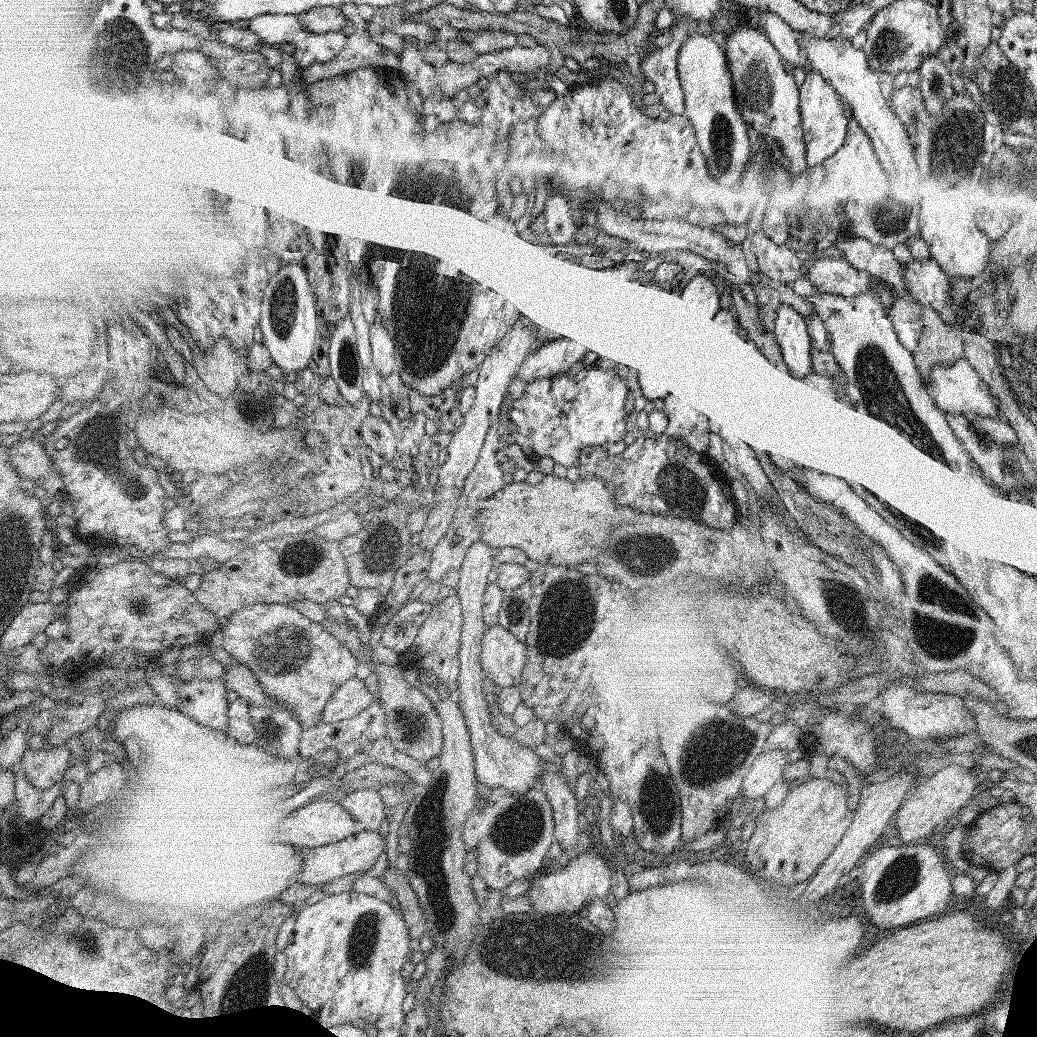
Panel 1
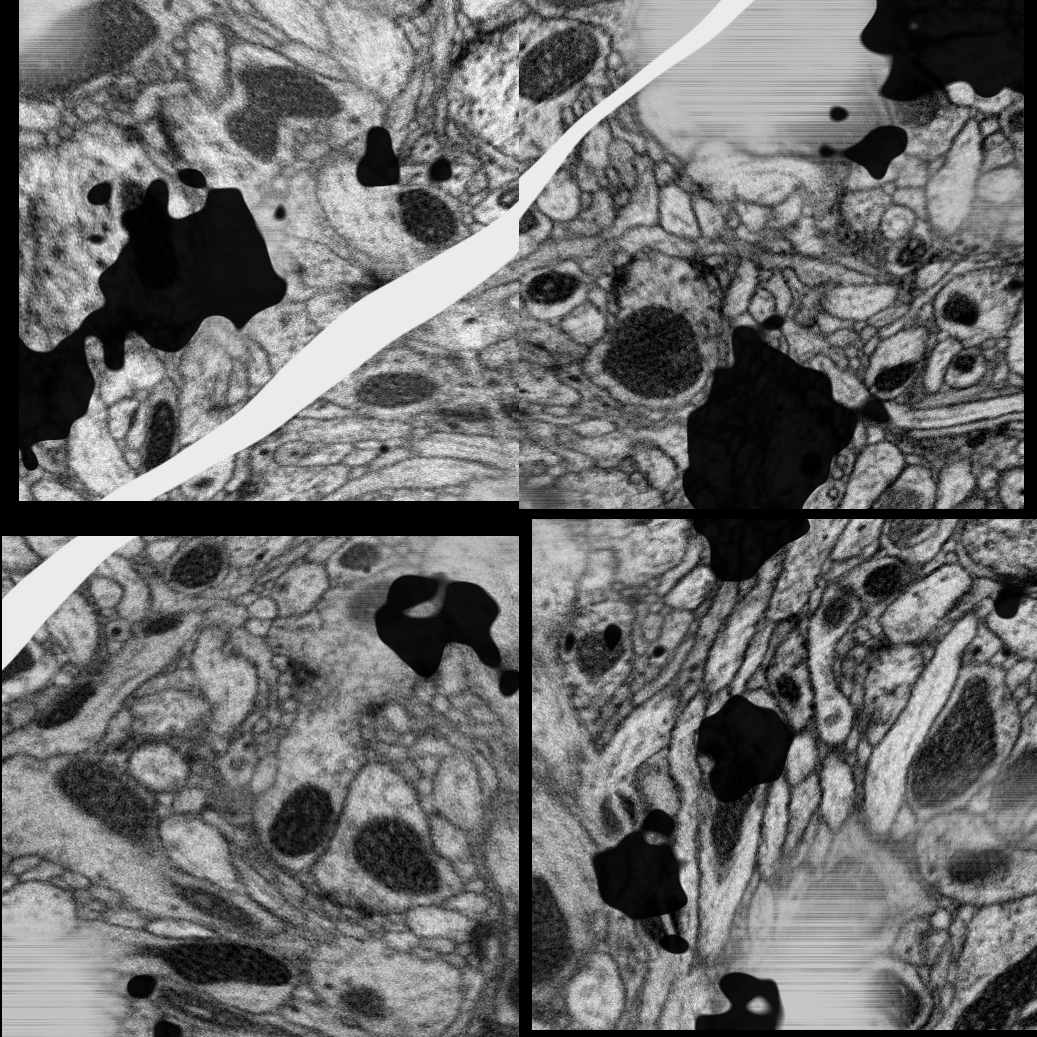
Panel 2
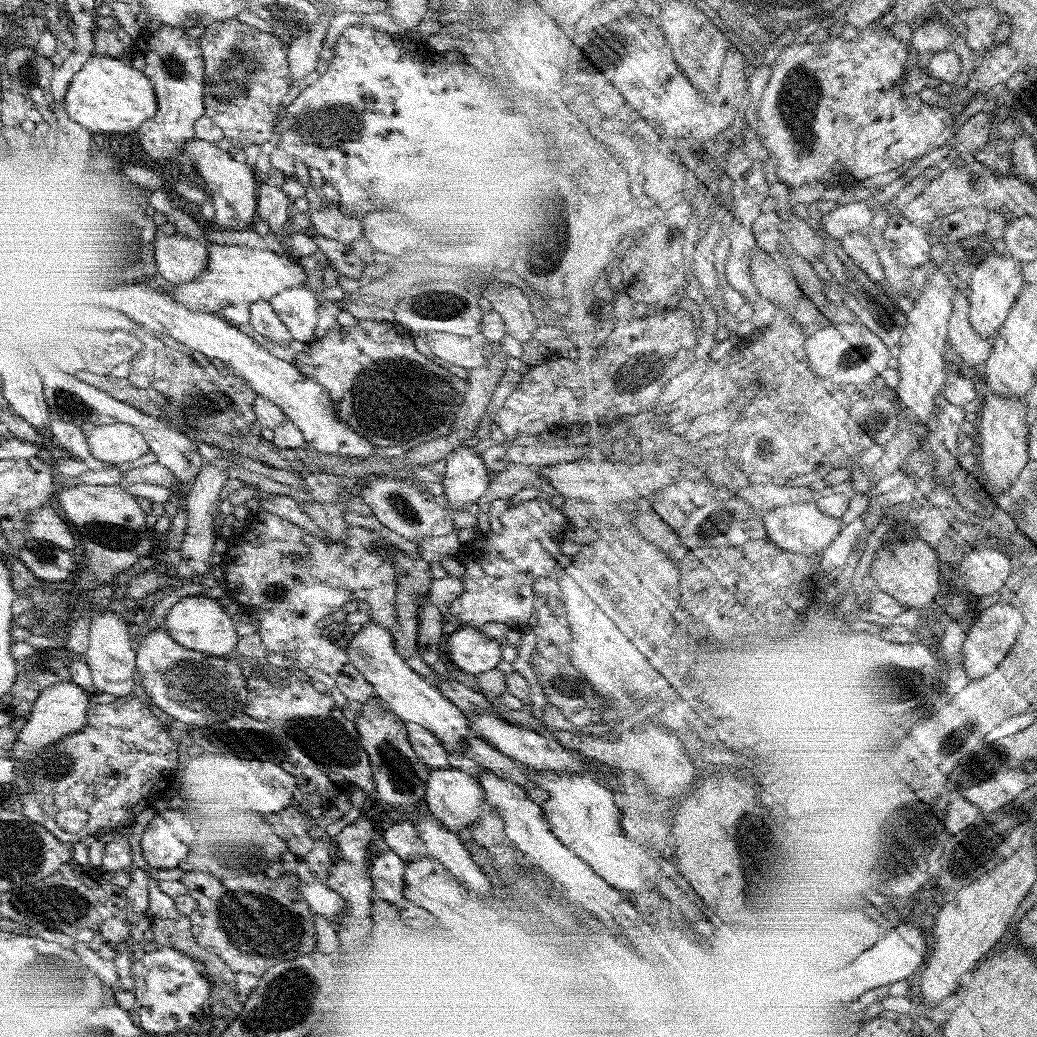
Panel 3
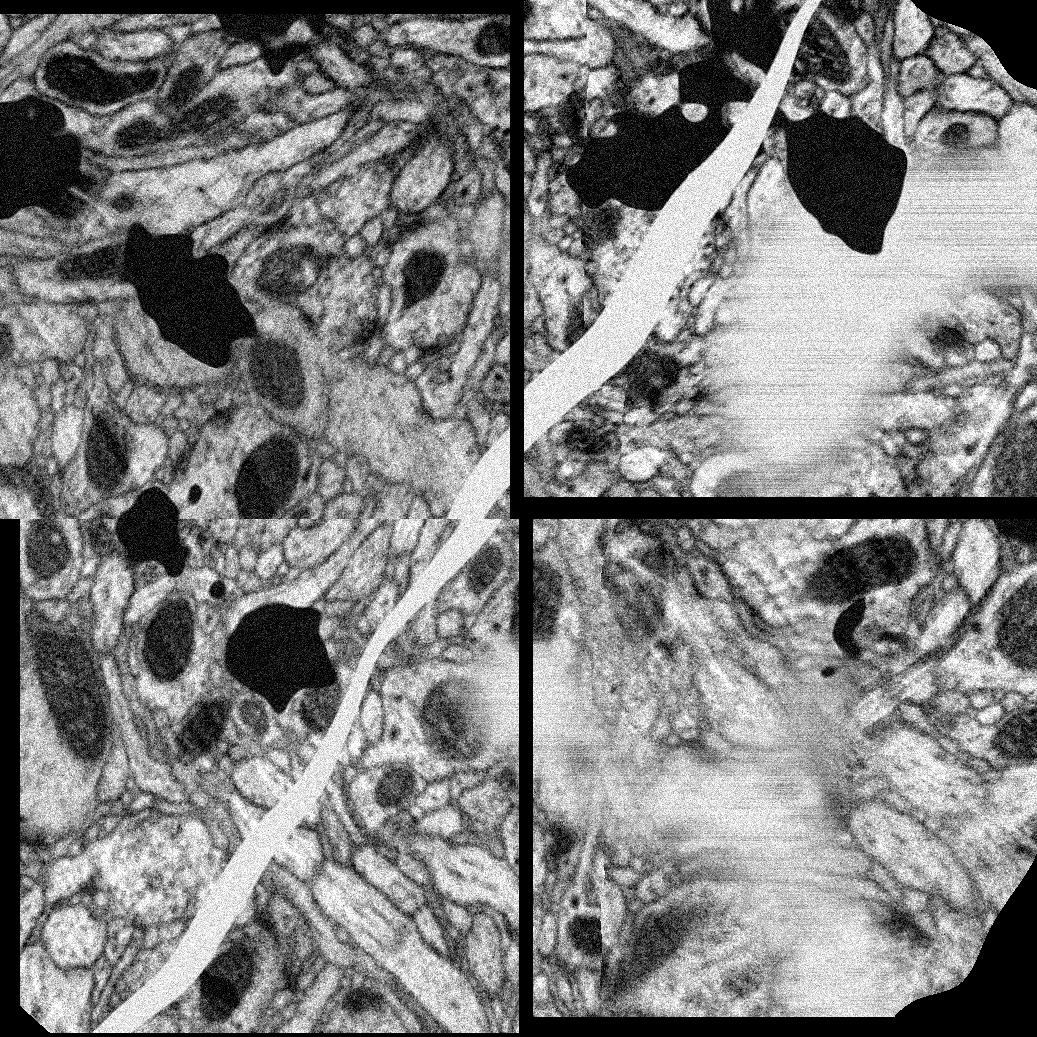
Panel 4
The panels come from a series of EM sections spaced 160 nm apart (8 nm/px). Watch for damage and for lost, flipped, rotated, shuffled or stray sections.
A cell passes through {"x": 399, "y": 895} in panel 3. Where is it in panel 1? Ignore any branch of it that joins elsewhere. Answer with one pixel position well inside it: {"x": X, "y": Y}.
{"x": 931, "y": 286}

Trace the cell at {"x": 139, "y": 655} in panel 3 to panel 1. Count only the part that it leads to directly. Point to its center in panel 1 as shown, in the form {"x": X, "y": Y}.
{"x": 768, "y": 98}

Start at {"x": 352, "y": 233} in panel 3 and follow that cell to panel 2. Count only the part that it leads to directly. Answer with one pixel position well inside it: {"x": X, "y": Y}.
{"x": 595, "y": 144}

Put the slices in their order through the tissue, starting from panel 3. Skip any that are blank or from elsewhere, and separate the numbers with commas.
3, 2, 1, 4

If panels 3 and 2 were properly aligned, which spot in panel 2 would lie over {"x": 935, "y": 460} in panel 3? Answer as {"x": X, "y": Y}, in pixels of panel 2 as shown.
{"x": 159, "y": 631}

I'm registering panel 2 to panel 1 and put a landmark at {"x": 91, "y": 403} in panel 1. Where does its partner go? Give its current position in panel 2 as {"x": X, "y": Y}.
{"x": 310, "y": 73}

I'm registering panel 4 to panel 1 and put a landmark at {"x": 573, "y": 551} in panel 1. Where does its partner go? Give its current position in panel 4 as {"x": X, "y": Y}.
{"x": 317, "y": 412}

